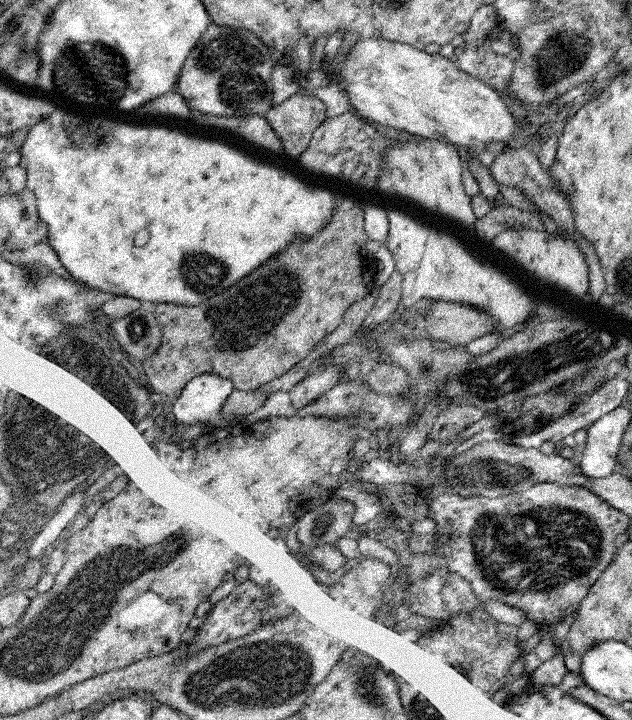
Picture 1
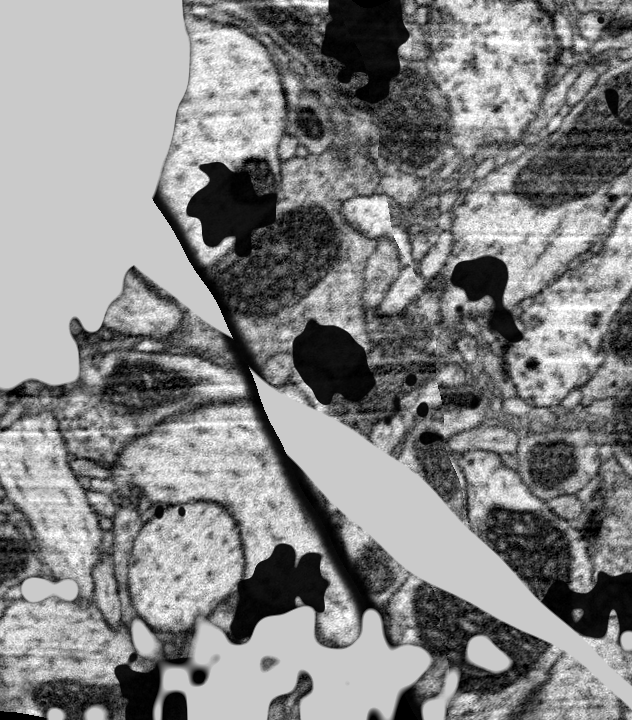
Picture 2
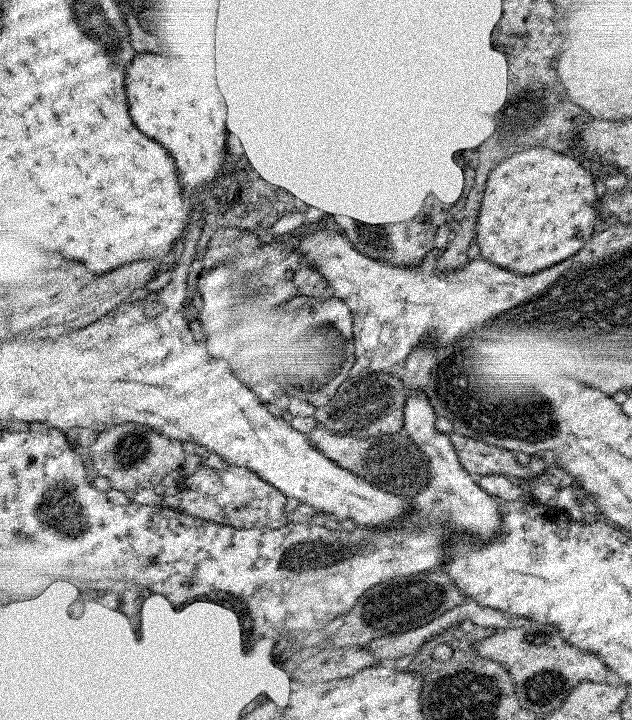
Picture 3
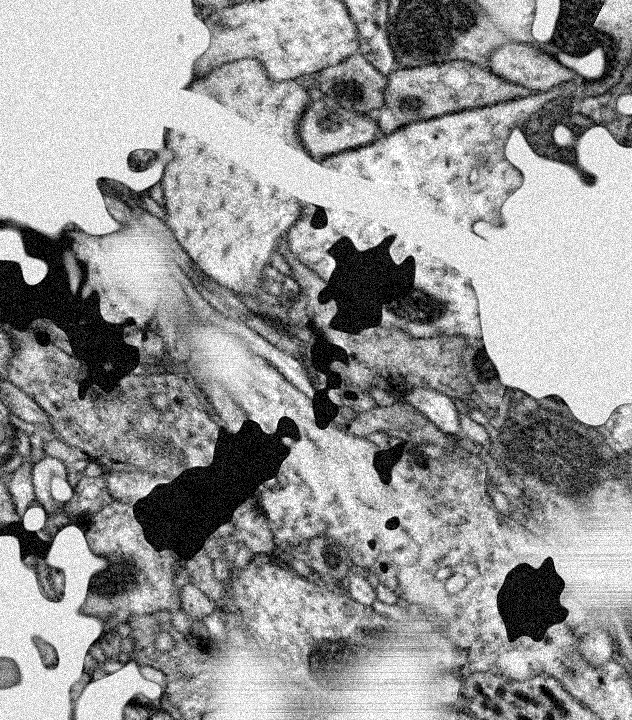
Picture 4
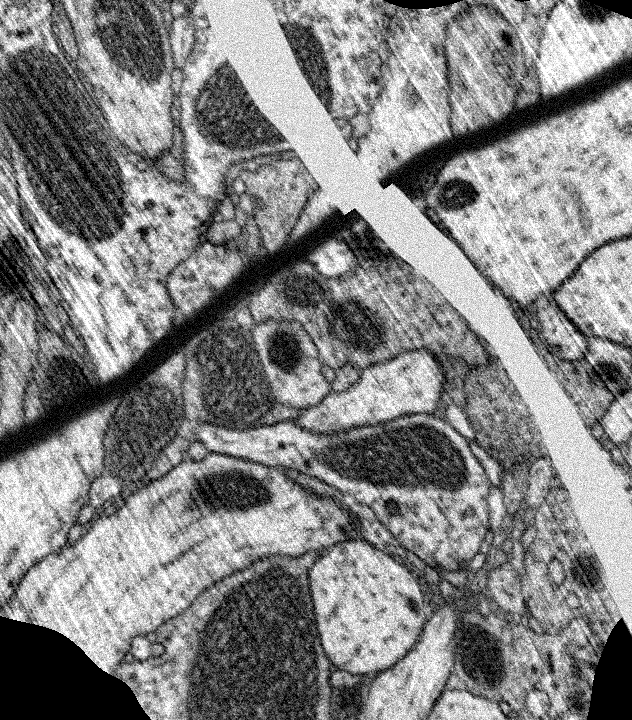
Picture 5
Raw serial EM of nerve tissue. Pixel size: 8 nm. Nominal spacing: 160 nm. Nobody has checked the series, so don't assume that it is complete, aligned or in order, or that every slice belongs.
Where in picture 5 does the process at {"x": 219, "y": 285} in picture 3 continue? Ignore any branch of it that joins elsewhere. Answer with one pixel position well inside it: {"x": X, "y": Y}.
{"x": 328, "y": 257}

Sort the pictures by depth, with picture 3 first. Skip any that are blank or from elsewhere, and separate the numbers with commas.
3, 5, 2, 1, 4

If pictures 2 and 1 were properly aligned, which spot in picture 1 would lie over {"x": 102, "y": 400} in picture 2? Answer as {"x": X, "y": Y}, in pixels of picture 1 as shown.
{"x": 377, "y": 167}

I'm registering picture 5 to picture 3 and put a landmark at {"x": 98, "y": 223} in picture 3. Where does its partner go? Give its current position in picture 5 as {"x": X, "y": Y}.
{"x": 513, "y": 165}

